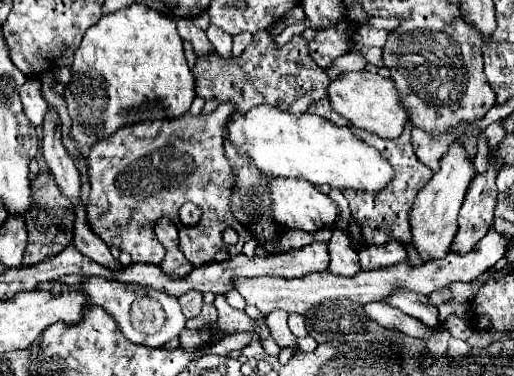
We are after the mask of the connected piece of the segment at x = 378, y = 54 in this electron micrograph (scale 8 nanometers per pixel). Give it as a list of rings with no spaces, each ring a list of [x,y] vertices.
[[[369,47],[369,49],[363,49],[363,57],[365,57],[369,63],[373,63],[373,65],[383,67],[383,51],[381,51],[379,47]]]

